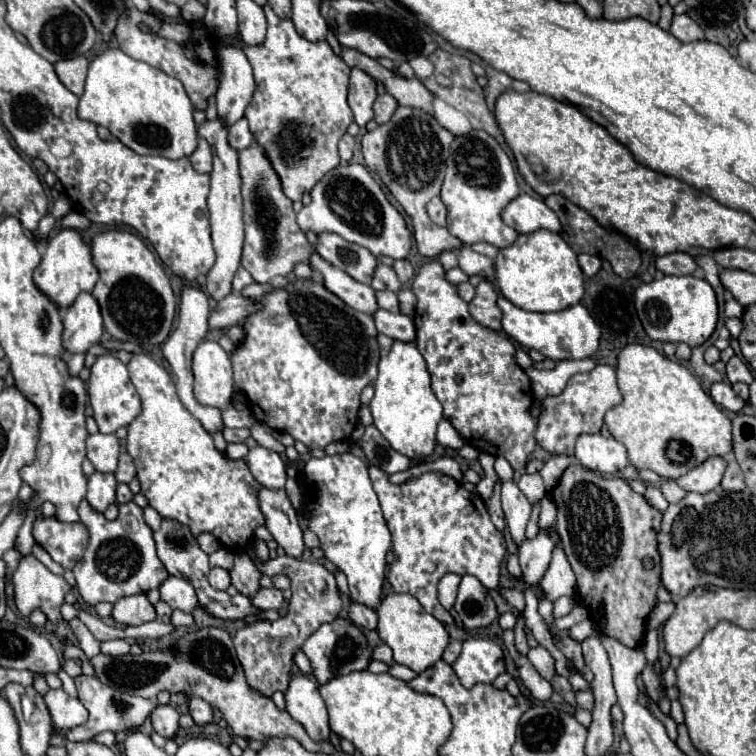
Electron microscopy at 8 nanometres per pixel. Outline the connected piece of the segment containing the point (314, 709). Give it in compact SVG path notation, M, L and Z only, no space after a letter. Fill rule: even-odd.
M293 675L285 691L287 713L305 727L313 741L329 741L331 729L327 719L325 701L319 695L319 685L307 675Z

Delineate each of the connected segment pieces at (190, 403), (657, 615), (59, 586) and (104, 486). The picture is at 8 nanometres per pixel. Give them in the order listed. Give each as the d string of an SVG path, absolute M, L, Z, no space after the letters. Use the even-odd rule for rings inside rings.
M185 285L183 287L183 293L181 293L181 305L179 305L179 323L177 323L177 329L169 335L169 339L163 343L163 357L167 359L167 363L171 365L171 371L175 375L175 385L177 385L177 395L181 399L181 403L189 409L191 415L195 415L203 427L209 431L209 433L215 433L217 429L223 429L223 423L221 423L221 411L219 409L213 409L213 407L205 407L205 405L199 405L193 397L193 373L191 373L191 357L193 357L193 351L197 349L197 345L205 339L207 335L207 317L209 317L209 303L207 303L207 295L197 289L197 287L191 287L191 285Z
M667 601L667 603L657 603L655 609L651 611L649 619L647 619L647 629L651 627L661 627L661 623L665 623L675 611L675 603L673 601Z
M25 555L13 571L13 591L21 615L27 617L33 609L41 607L49 621L59 621L59 607L69 585L61 575L53 575L33 555Z
M95 471L91 477L87 477L87 501L89 501L89 505L95 511L103 513L115 501L115 489L117 489L117 479L113 473Z

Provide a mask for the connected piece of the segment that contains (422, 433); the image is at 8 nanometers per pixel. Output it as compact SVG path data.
M395 341L389 355L379 361L379 375L373 385L375 397L371 399L369 409L375 427L387 439L387 443L411 461L421 461L429 457L435 449L435 433L443 417L443 407L431 391L425 359L417 351L415 343Z

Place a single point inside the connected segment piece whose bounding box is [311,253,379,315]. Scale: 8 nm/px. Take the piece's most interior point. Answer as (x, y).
(361, 297)

